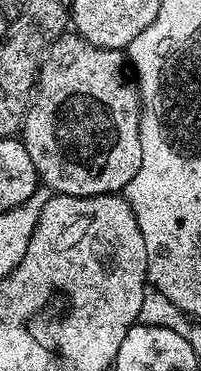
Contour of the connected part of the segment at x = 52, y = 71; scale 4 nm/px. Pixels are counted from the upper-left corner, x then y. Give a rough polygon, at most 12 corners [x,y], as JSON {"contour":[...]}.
{"contour":[[58,37],[22,139],[61,196],[127,189],[140,93],[115,48]]}

